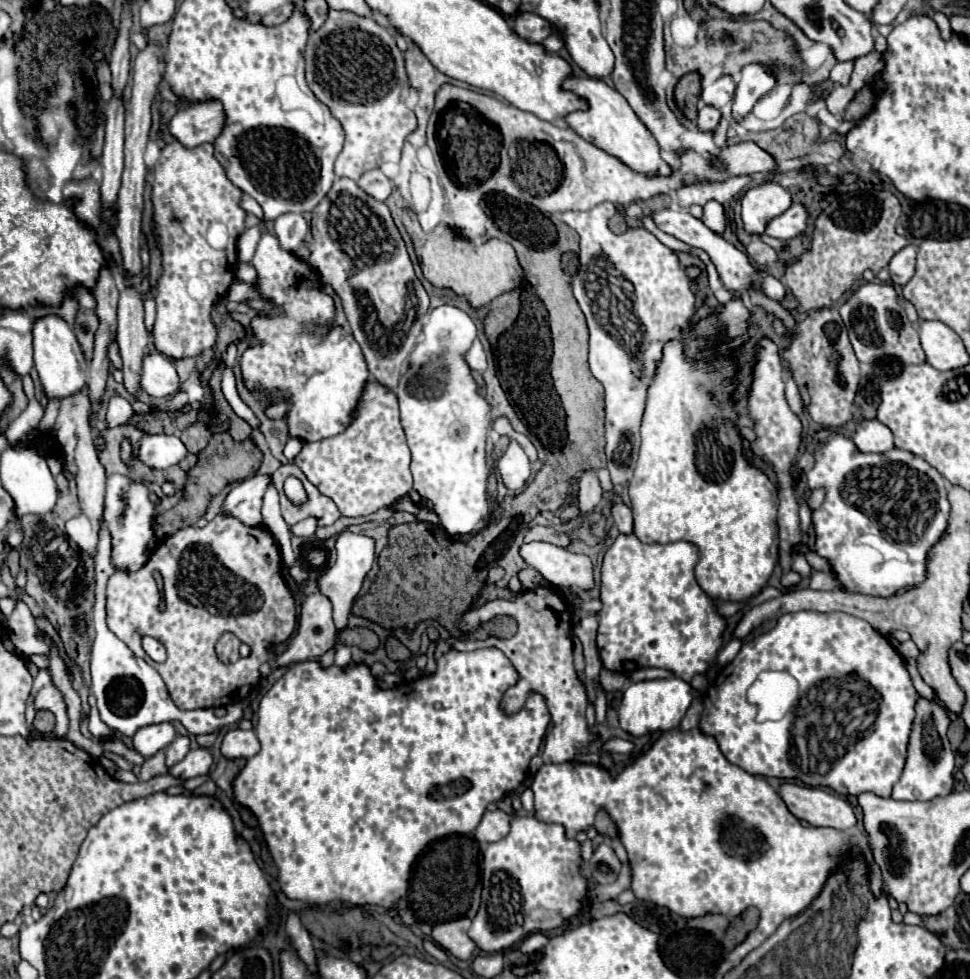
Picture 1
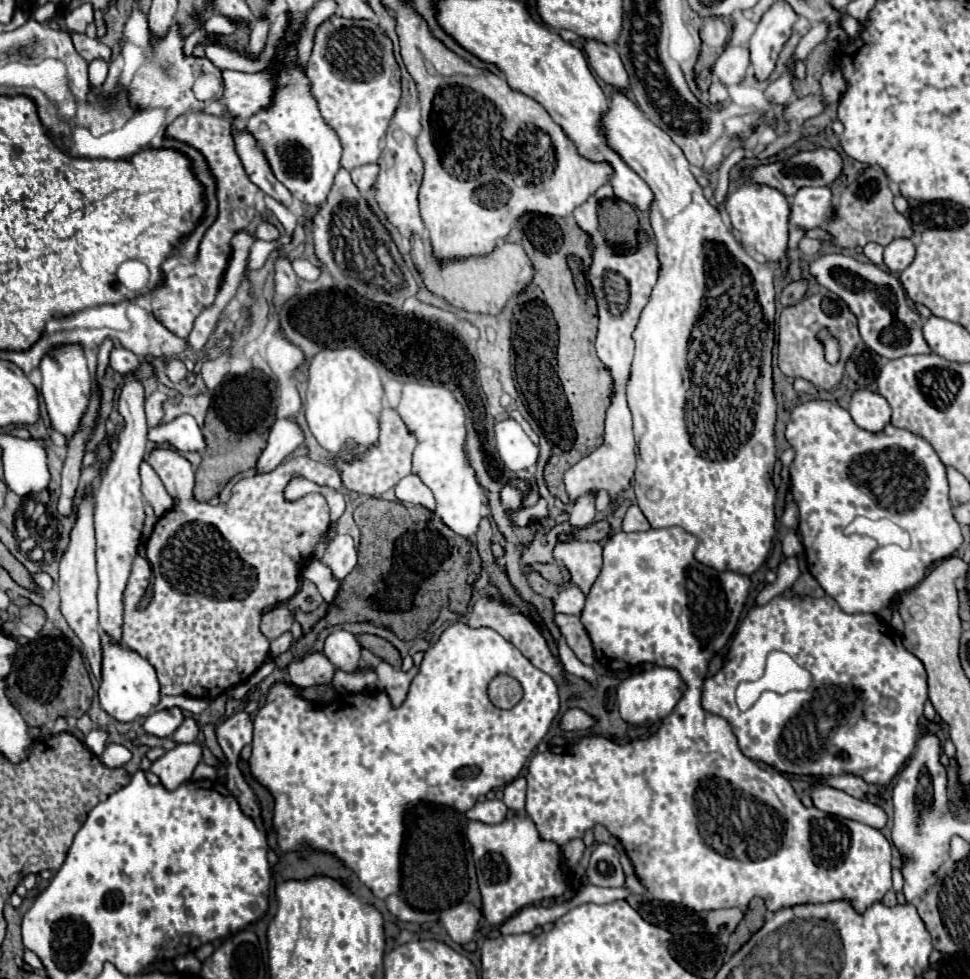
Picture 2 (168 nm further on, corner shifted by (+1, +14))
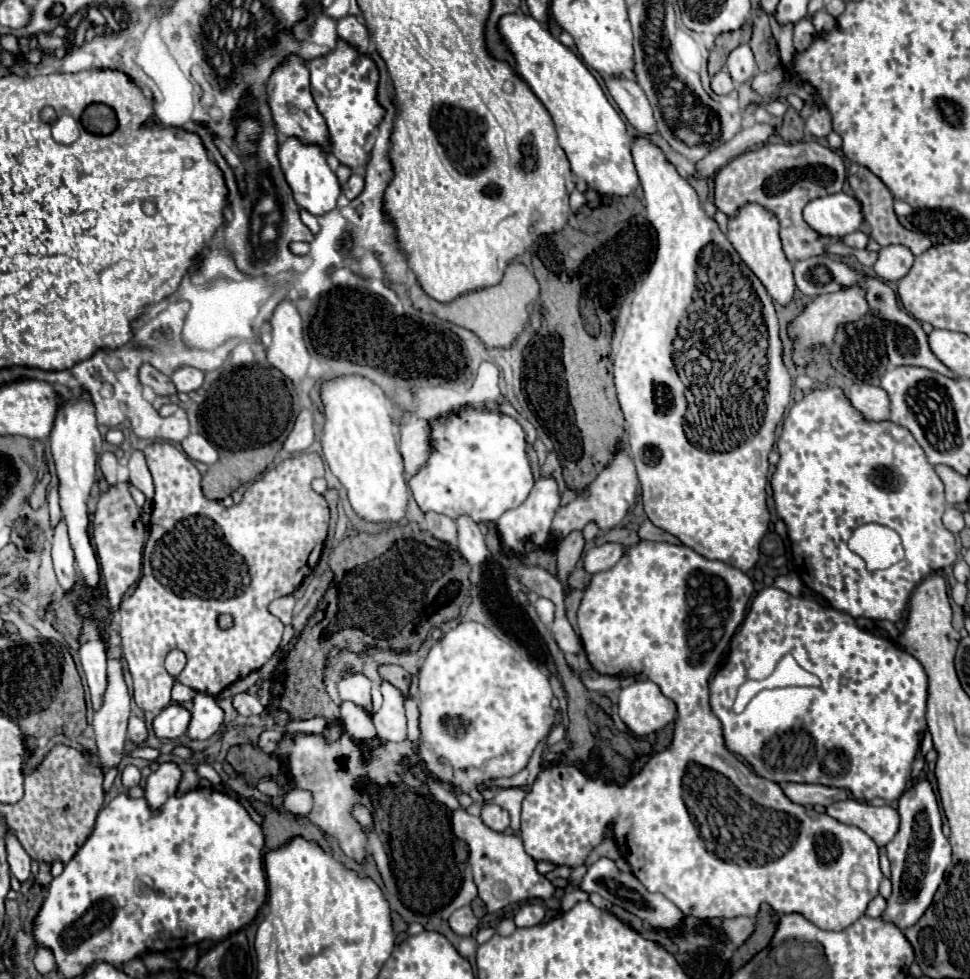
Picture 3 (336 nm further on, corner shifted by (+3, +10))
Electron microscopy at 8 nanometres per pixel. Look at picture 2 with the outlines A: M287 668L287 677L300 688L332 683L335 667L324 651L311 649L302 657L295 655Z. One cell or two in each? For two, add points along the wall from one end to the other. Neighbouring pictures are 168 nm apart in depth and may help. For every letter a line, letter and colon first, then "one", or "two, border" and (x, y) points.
A: one

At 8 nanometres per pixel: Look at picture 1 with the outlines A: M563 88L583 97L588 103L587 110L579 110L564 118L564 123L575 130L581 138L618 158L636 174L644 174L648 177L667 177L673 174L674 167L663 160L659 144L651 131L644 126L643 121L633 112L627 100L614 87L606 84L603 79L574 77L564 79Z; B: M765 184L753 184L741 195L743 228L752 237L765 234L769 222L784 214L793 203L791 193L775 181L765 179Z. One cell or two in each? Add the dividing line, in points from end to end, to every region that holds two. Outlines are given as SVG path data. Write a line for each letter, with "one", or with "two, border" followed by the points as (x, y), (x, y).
A: one
B: one

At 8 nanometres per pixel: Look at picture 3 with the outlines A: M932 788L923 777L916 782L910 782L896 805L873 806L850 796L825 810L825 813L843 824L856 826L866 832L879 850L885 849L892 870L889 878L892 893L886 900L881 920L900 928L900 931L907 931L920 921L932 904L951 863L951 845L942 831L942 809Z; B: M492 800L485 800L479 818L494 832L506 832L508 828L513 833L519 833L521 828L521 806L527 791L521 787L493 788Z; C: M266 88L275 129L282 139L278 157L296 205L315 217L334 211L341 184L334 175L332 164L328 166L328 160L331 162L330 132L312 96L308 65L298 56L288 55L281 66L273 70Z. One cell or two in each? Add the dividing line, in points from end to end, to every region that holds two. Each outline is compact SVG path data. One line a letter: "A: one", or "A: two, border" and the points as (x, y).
A: two, border (896, 805), (899, 816), (899, 828), (884, 848)
B: two, border (485, 805), (491, 802), (503, 807), (508, 812), (510, 819), (509, 827)
C: two, border (282, 140), (292, 137), (306, 145), (317, 145), (329, 156)

